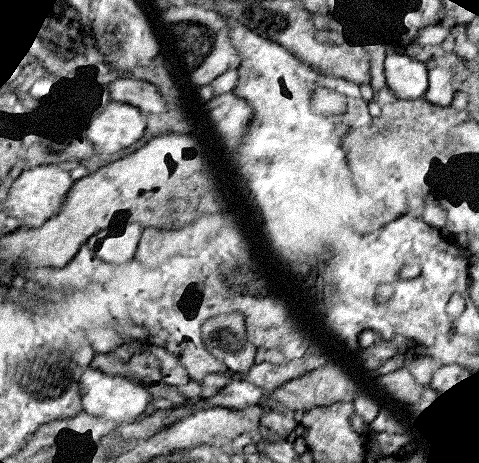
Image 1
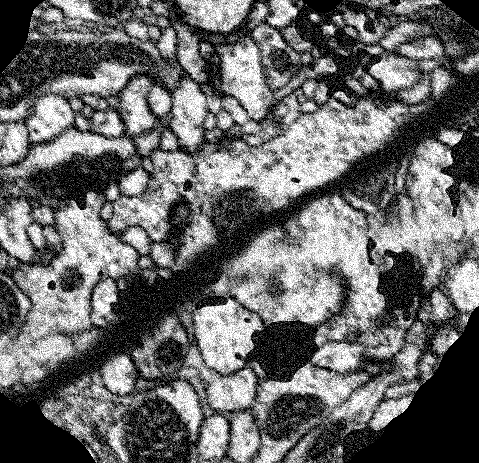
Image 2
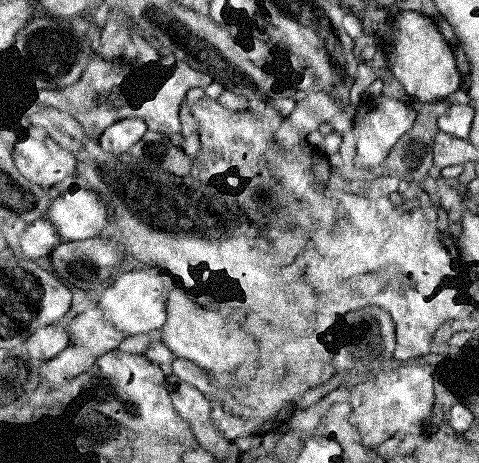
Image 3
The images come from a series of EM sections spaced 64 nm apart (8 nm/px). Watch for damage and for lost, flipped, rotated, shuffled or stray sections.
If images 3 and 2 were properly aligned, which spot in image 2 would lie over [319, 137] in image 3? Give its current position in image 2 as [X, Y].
[213, 132]

